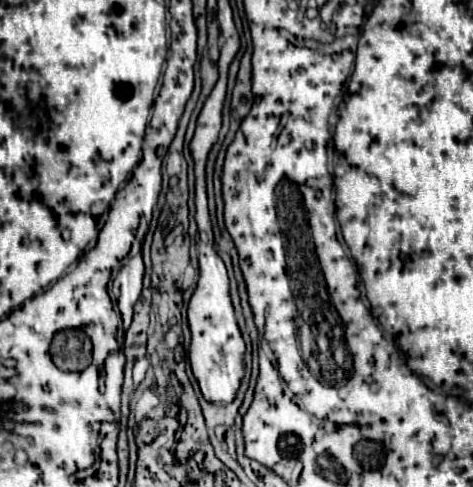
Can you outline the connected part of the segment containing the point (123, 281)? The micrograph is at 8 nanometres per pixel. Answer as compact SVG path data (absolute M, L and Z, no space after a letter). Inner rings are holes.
M134 256L134 260L130 258L118 272L116 300L138 300L142 292L142 276L144 276L144 264L140 262L140 256L138 258Z

